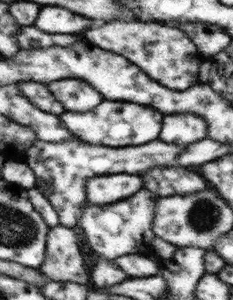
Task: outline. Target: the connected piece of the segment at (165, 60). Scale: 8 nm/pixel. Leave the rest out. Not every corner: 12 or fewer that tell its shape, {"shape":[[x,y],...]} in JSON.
{"shape":[[108,22],[86,38],[183,91],[204,58],[176,26]]}

